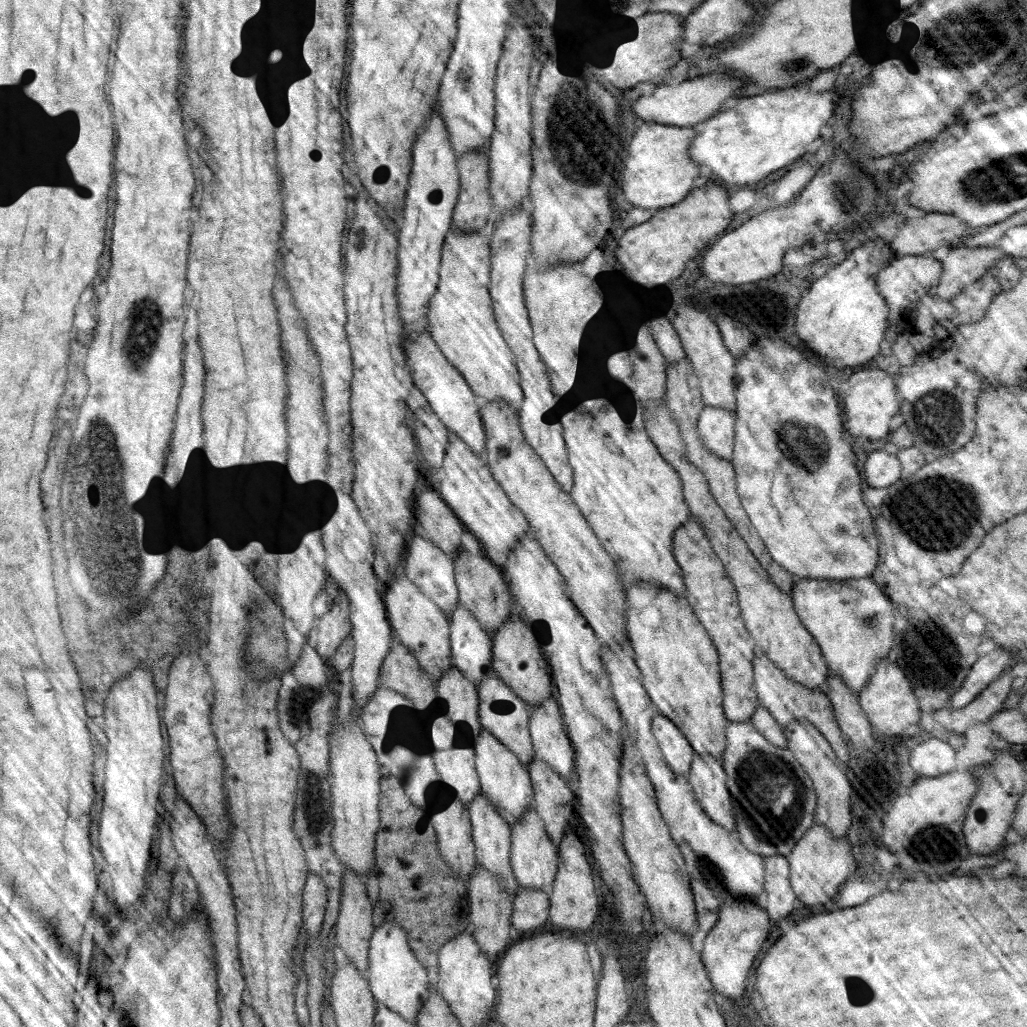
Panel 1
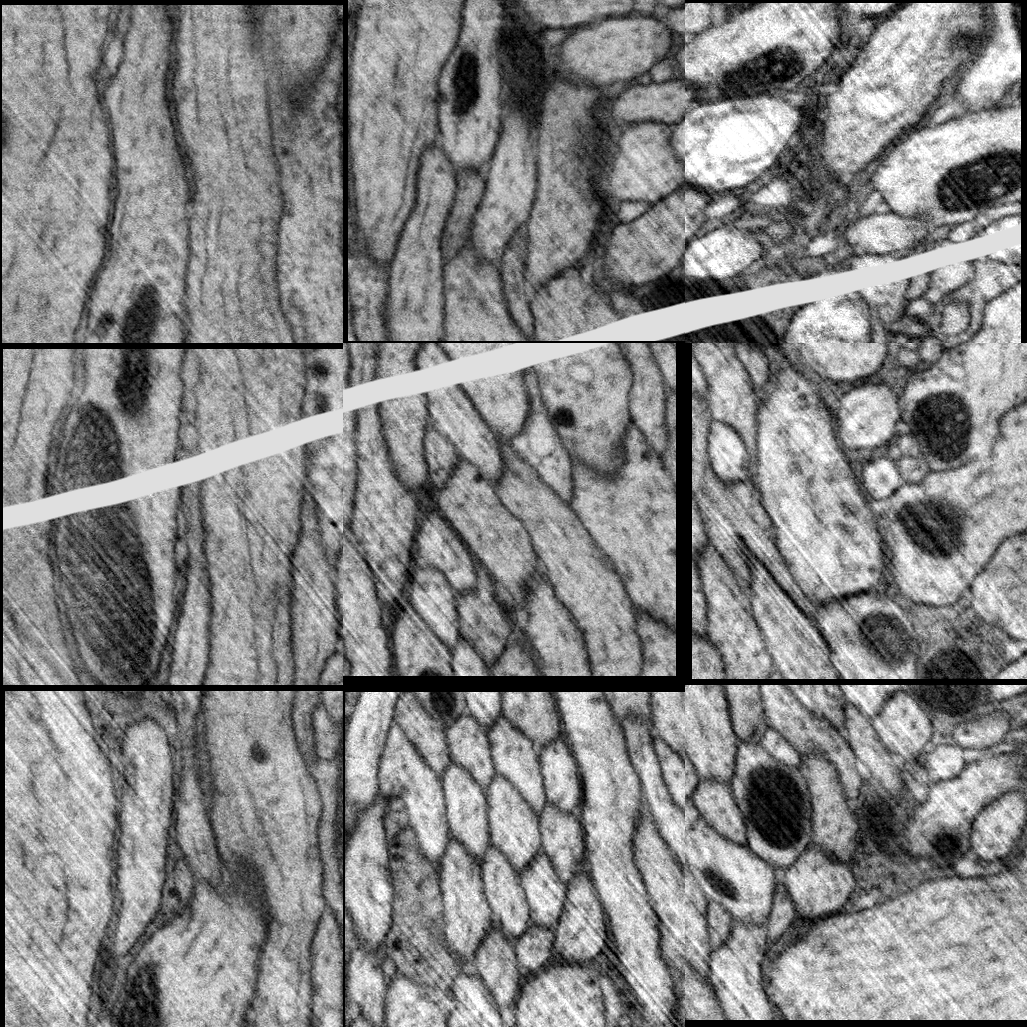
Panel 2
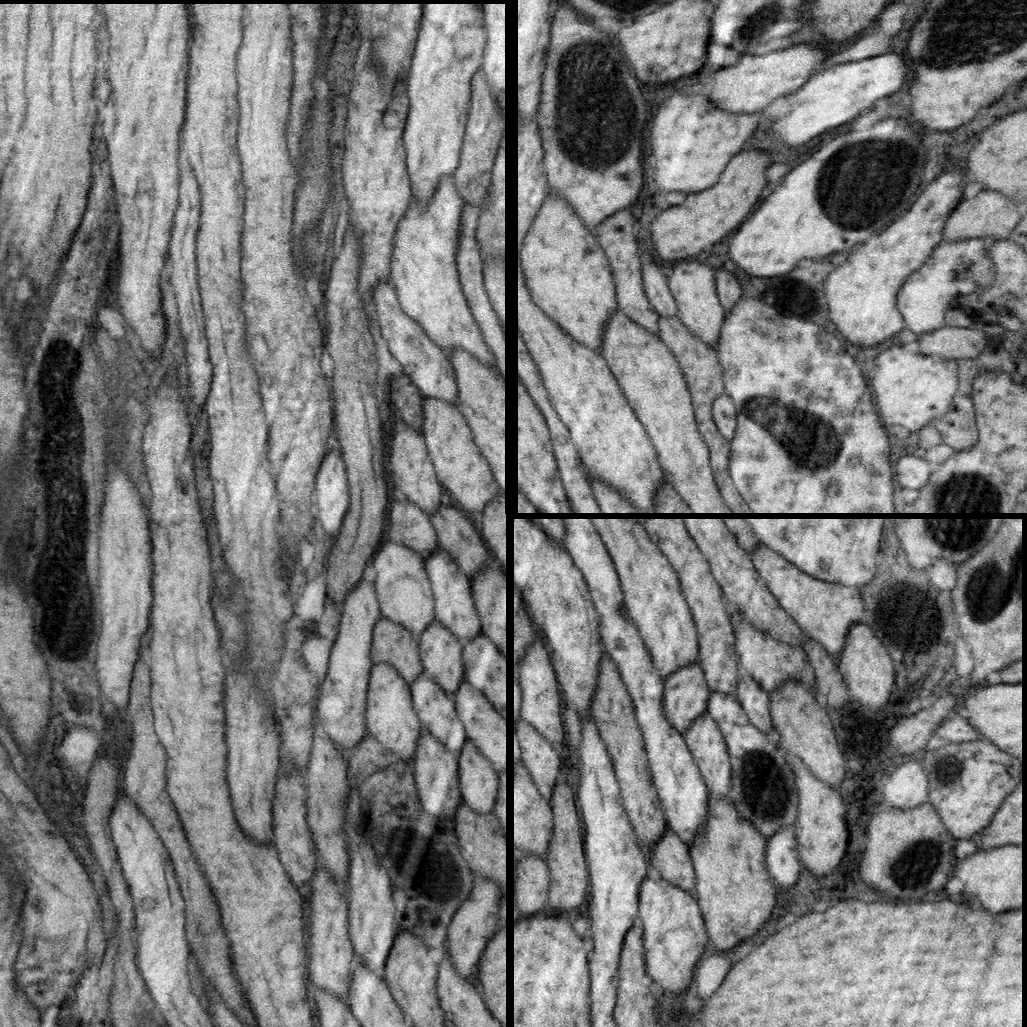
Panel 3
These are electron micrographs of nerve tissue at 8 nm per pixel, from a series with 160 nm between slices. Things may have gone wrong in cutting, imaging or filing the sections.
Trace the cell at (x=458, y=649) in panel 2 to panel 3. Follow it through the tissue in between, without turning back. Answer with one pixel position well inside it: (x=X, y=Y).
(x=454, y=606)

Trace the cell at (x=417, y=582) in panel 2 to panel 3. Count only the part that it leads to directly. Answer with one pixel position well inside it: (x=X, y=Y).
(x=408, y=518)

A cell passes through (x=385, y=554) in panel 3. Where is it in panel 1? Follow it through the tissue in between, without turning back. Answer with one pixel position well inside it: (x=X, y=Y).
(x=418, y=625)

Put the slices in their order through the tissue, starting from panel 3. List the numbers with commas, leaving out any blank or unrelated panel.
3, 1, 2

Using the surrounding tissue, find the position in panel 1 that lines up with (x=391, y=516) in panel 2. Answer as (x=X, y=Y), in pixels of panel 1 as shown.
(x=396, y=511)

